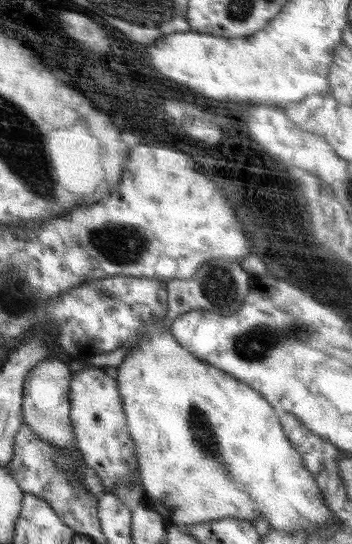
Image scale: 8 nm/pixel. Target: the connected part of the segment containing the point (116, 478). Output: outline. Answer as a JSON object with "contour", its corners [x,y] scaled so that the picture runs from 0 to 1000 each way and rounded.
{"contour":[[[239,676],[205,688],[199,702],[199,778],[216,800],[219,825],[236,846],[287,882],[307,908],[324,906],[324,893],[335,886],[375,890],[381,868],[398,873],[398,862],[384,829],[384,814],[369,803],[347,730],[332,713],[330,695],[293,676]]]}

